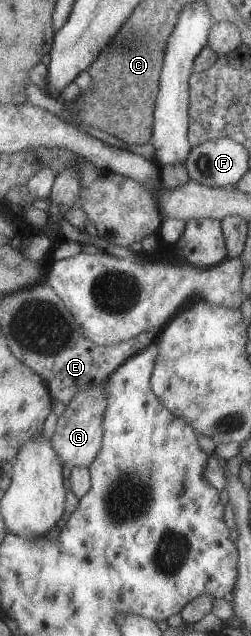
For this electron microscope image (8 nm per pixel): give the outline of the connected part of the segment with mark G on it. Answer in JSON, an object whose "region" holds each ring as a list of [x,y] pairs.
{"region":[[[106,381],[92,386],[90,390],[76,392],[72,400],[65,404],[62,416],[57,418],[55,431],[51,436],[51,445],[60,458],[62,464],[68,469],[74,467],[87,467],[100,450],[102,438],[102,416],[106,408]]]}

